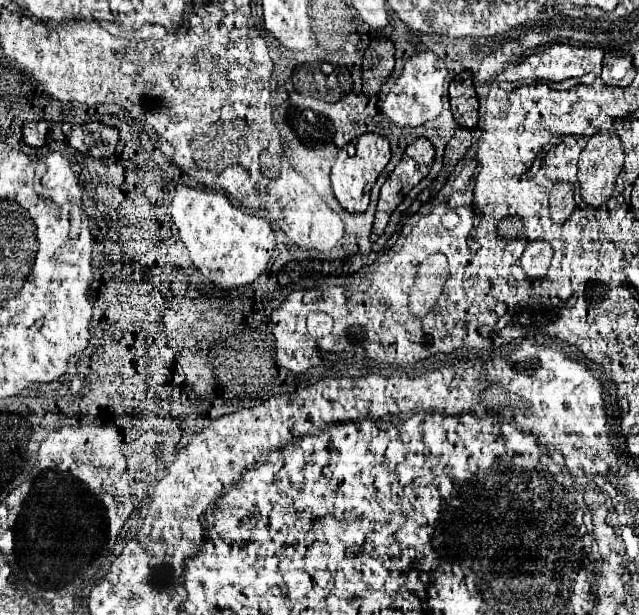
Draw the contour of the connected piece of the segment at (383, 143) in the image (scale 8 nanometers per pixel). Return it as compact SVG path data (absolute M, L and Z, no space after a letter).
M362 134L362 136L358 136L358 140L354 140L354 144L358 150L354 158L350 158L346 154L346 150L342 150L342 154L338 154L338 158L332 166L332 188L334 188L338 202L348 212L366 212L368 200L370 200L370 190L390 160L390 142L380 134Z

